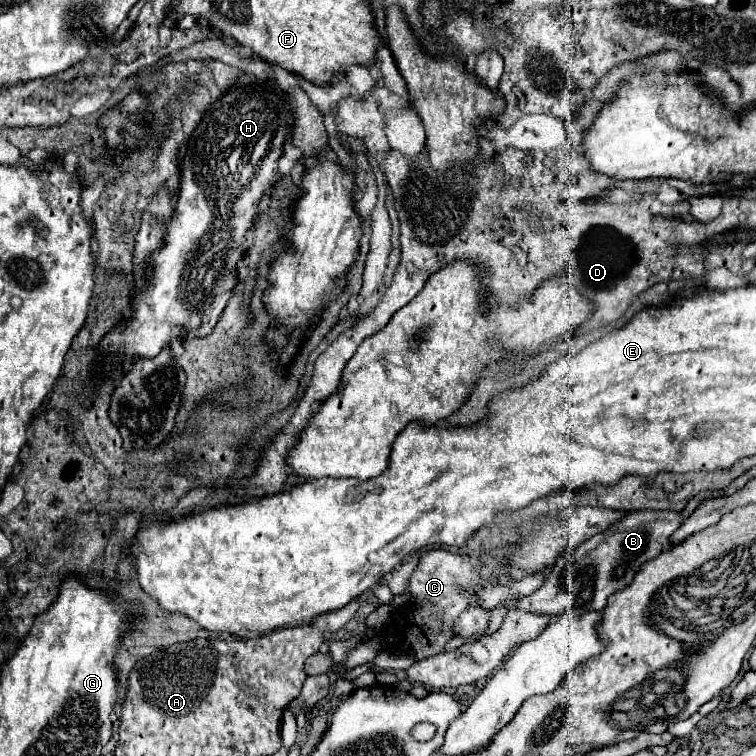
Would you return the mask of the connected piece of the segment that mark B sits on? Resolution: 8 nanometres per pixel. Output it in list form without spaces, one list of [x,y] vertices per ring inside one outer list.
[[[670,510],[626,512],[608,530],[596,534],[594,538],[586,540],[572,552],[560,556],[548,580],[544,580],[544,584],[534,594],[518,600],[518,606],[522,610],[546,616],[560,616],[564,612],[570,616],[580,616],[590,610],[602,610],[610,594],[626,588],[636,576],[636,572],[642,568],[642,564],[664,550],[668,538],[680,528],[680,524],[682,524],[680,514]]]

